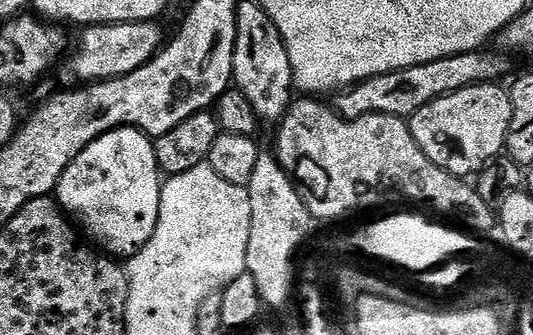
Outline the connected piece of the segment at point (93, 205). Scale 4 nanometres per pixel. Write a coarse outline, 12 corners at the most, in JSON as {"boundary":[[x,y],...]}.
{"boundary":[[141,129],[103,133],[54,196],[112,258],[157,227],[161,170]]}

